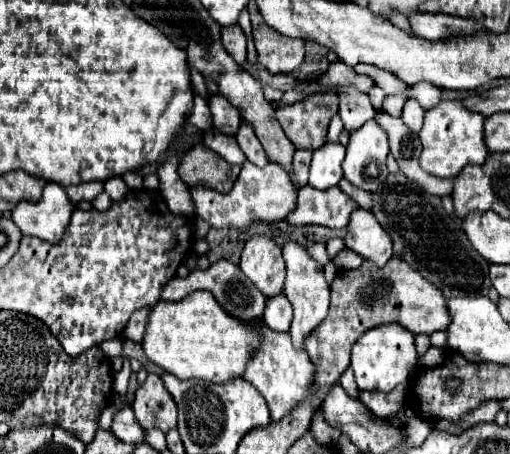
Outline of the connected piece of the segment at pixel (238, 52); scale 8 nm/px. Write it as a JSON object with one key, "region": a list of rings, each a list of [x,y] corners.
{"region":[[[228,26],[228,28],[222,28],[222,44],[224,48],[230,52],[230,56],[238,62],[238,64],[244,64],[246,62],[246,34],[242,32],[240,26]]]}

